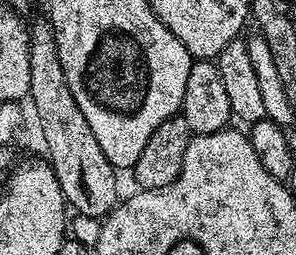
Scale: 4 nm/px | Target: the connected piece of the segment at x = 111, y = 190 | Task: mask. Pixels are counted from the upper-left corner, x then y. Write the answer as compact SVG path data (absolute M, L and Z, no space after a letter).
M49 19L31 23L30 33L30 88L29 95L34 100L39 113L43 133L46 139L47 157L60 181L67 205L84 216L105 217L117 205L117 171L100 151L84 114L72 97L67 77L60 65L58 49L55 44L54 29Z

